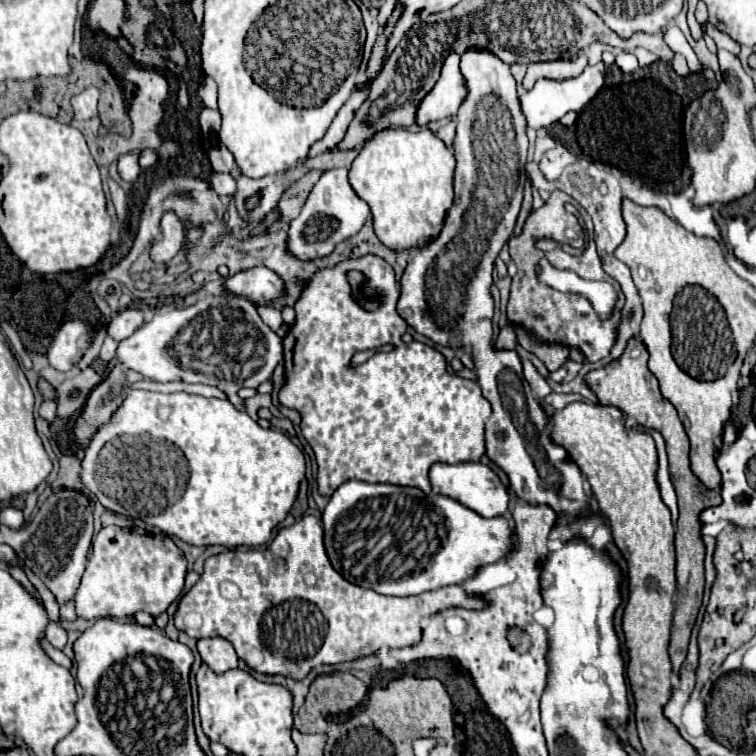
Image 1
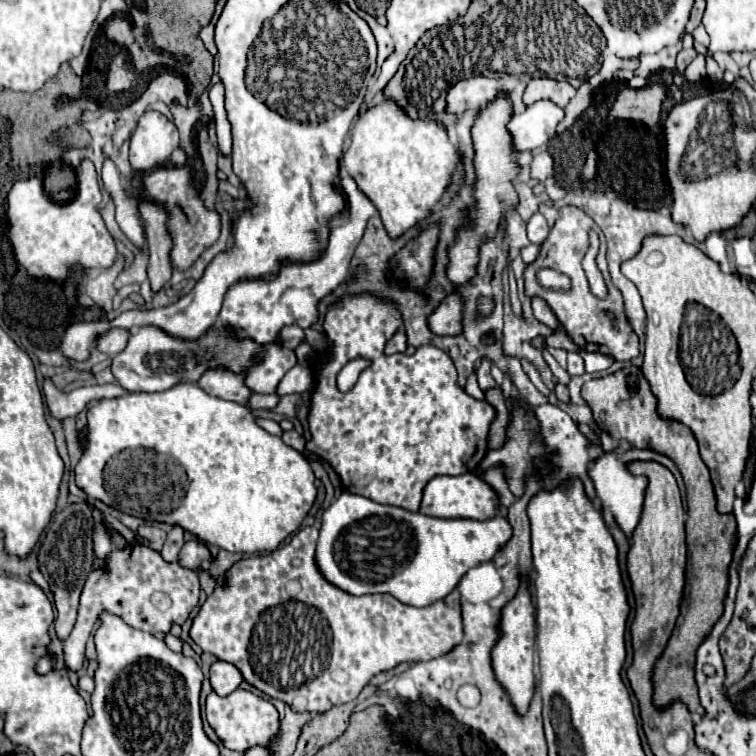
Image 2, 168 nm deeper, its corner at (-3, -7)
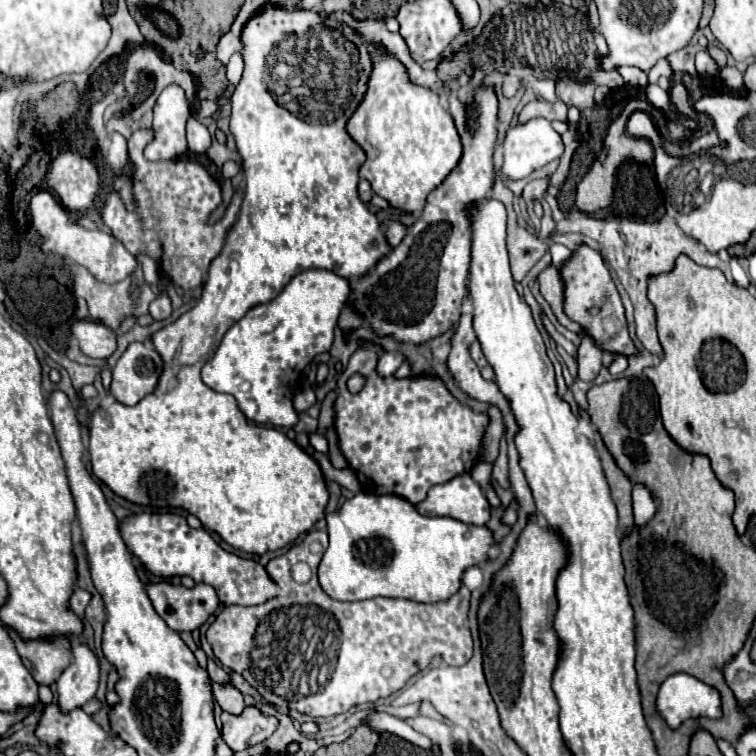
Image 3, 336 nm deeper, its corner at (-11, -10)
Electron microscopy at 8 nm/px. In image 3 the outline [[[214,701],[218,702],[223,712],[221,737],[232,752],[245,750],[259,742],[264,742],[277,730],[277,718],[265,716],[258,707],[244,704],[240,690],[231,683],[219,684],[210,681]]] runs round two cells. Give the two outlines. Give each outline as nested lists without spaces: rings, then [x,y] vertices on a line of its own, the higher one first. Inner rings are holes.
[[[210,681],[209,689],[211,689],[214,701],[218,702],[220,708],[228,714],[236,715],[242,714],[244,708],[244,697],[240,690],[231,683],[219,684]]]
[[[247,706],[238,716],[222,712],[221,737],[232,752],[245,750],[264,742],[277,730],[277,718],[265,716],[258,707]]]

